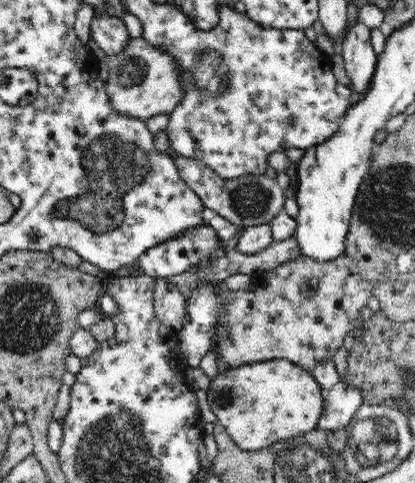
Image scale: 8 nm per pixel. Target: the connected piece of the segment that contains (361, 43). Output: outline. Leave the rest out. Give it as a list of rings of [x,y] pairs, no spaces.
[[[361,21],[353,23],[342,38],[342,56],[346,74],[355,92],[365,94],[374,75],[378,54],[373,51],[370,31]]]

